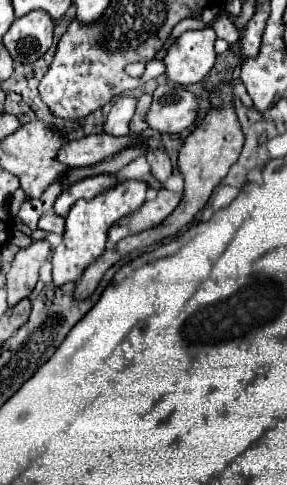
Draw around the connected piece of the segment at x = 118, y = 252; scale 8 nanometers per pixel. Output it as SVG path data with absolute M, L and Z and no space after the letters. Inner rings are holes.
M220 84L218 86L218 92L224 100L224 104L214 110L210 108L210 112L206 114L206 118L202 120L202 124L184 140L184 146L180 148L180 160L178 160L178 166L180 166L180 172L184 176L184 198L180 202L180 206L168 216L168 220L164 220L160 226L152 228L152 230L146 230L142 234L136 234L136 236L130 236L126 240L120 240L112 250L106 250L92 266L86 268L84 276L76 282L76 288L74 288L74 300L84 300L88 298L100 284L102 276L106 274L106 270L120 262L126 254L134 252L134 250L144 250L148 246L154 246L158 242L162 242L164 238L170 238L170 236L176 236L184 226L188 226L194 216L206 206L212 190L222 182L222 178L228 174L230 166L238 160L240 156L240 150L244 146L244 136L242 136L242 130L240 130L240 124L238 124L238 118L234 116L234 106L232 106L232 88L230 84Z

